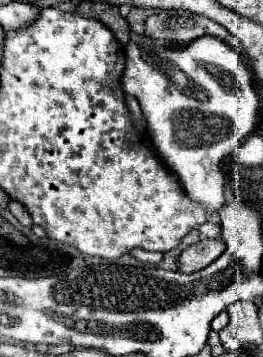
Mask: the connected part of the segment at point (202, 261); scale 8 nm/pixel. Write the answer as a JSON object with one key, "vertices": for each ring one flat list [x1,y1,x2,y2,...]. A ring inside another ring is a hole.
{"vertices":[[220,237,216,239,204,239,204,241,198,241,196,245,190,245,188,249,184,249,180,253,180,259,178,259,178,269,182,273,192,273,192,271,200,271,202,267,210,265,212,261,216,261,222,253,224,253,226,245]]}

